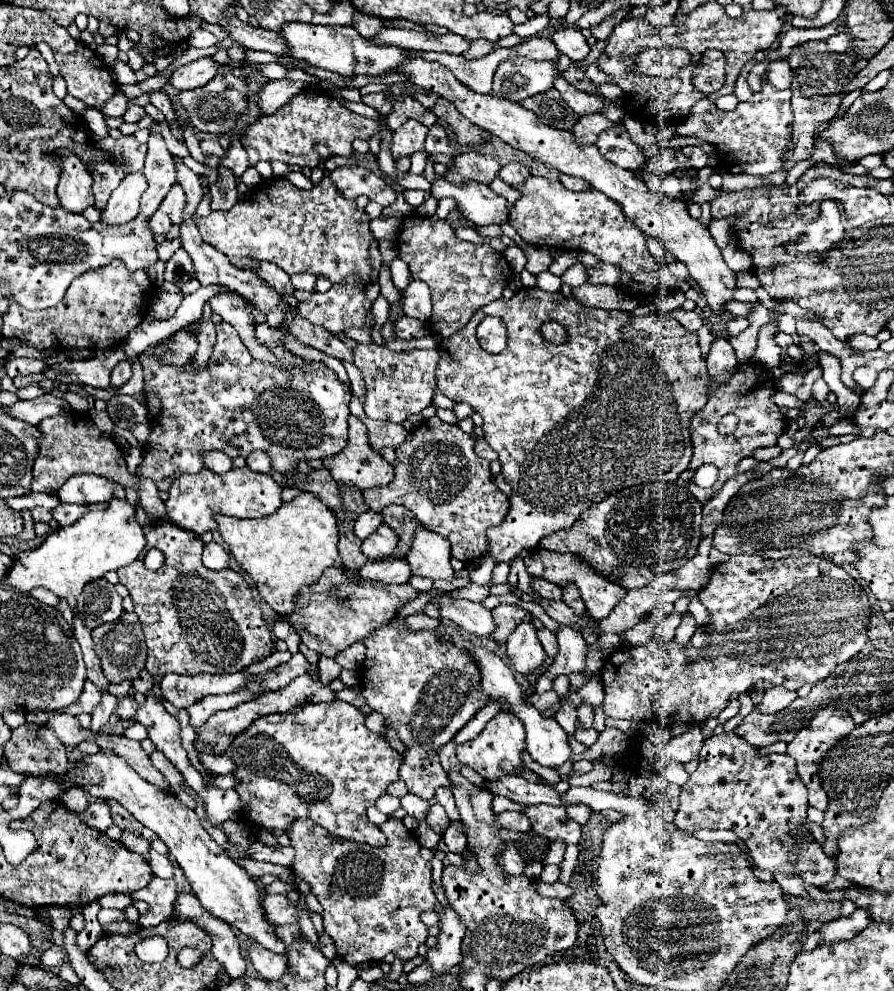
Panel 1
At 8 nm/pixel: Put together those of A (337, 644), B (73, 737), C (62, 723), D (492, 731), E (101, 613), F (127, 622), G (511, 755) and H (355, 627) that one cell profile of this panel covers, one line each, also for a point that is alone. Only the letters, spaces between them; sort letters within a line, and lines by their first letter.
A H
B C
D G
E
F

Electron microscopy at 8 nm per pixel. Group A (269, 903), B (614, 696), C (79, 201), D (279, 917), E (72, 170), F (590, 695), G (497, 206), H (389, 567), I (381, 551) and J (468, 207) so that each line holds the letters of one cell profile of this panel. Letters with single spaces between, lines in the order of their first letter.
A D
B
C E
F
G J
H
I

